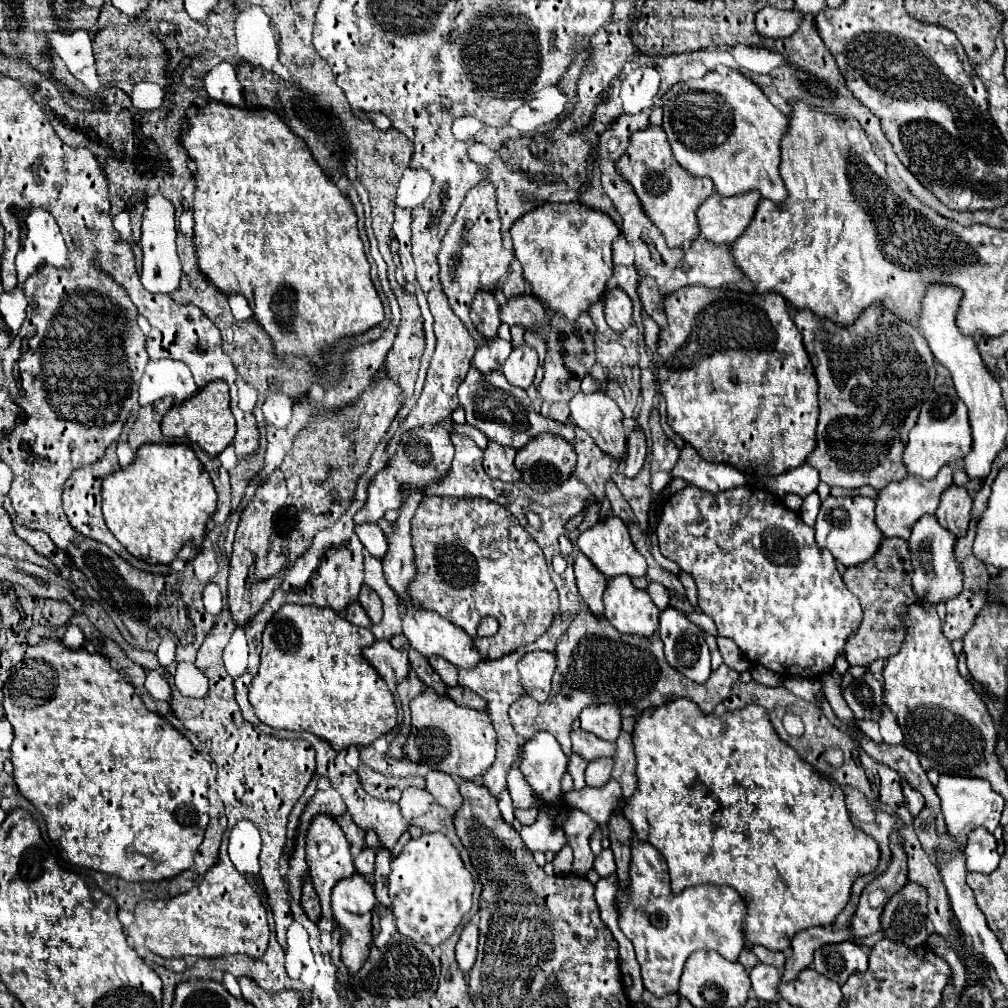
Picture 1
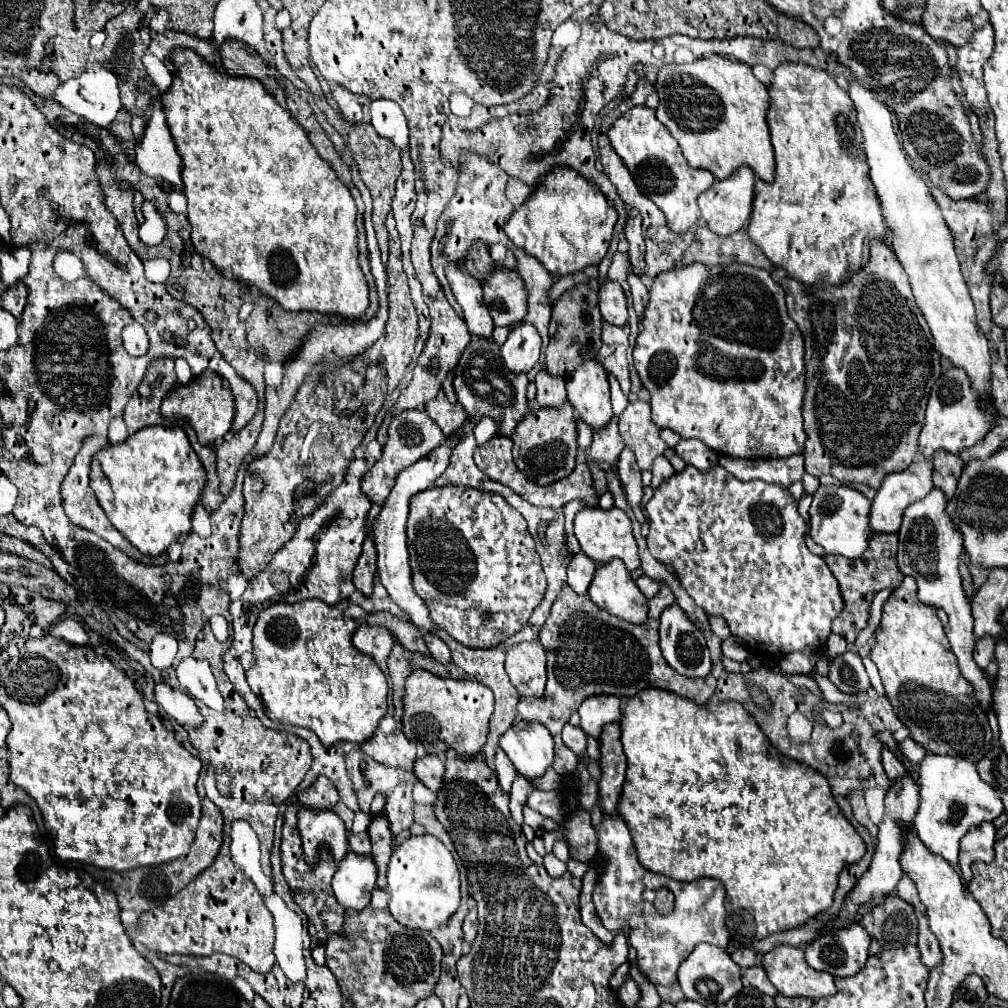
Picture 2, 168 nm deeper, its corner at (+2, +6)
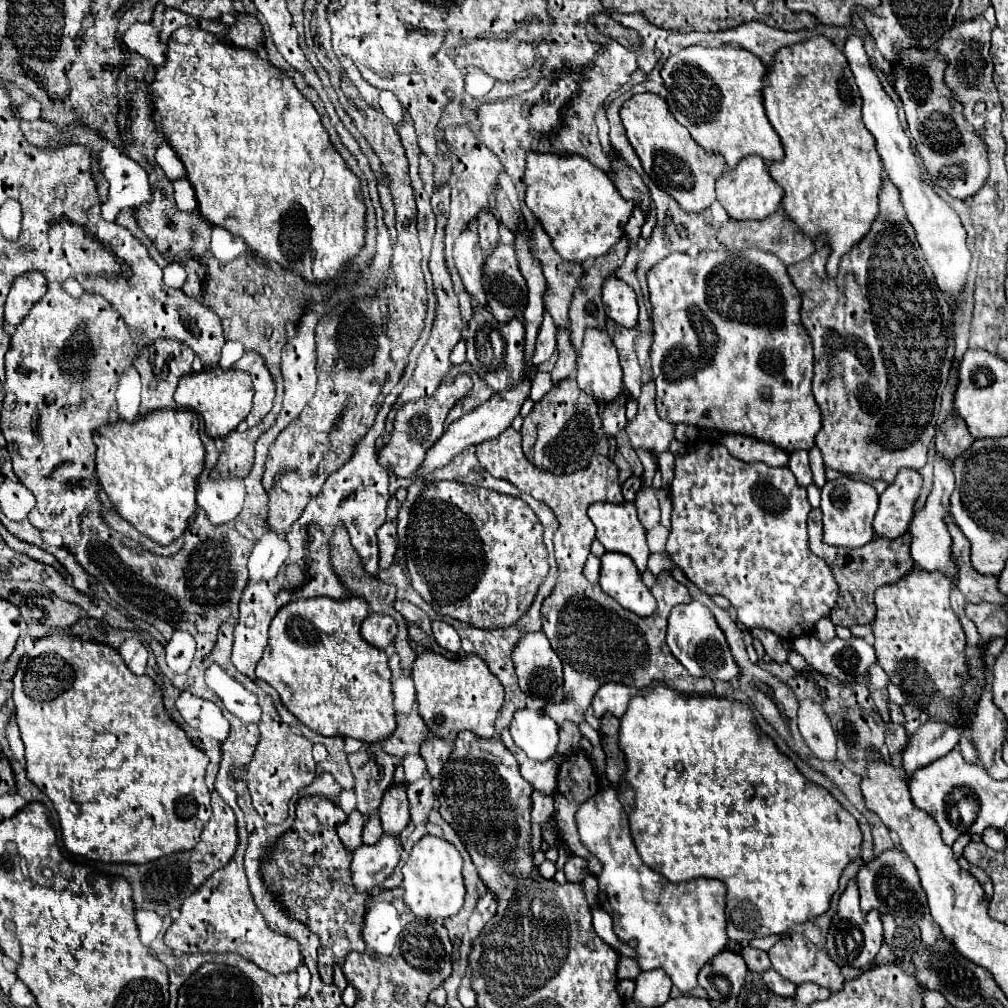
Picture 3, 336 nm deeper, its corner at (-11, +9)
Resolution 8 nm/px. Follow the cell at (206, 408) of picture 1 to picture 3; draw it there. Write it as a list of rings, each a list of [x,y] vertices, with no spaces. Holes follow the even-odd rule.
[[[205,369],[199,373],[189,373],[185,379],[181,379],[177,391],[175,391],[175,403],[179,407],[189,407],[195,413],[199,413],[205,421],[205,431],[211,439],[225,437],[231,431],[237,429],[237,425],[249,415],[253,401],[253,385],[249,375],[237,369]]]

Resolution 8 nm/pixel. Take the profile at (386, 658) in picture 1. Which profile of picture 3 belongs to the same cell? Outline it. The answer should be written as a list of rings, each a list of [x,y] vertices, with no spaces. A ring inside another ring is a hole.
[[[371,613],[363,625],[361,625],[361,635],[367,643],[371,643],[377,649],[387,649],[397,635],[397,623],[389,615],[377,615]]]

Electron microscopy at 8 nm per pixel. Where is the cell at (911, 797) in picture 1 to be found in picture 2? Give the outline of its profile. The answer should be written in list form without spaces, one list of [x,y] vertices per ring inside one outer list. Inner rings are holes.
[[[882,748],[882,766],[884,766],[884,772],[888,774],[890,780],[898,778],[900,774],[904,774],[904,764],[900,762],[900,758],[890,750],[890,748]]]

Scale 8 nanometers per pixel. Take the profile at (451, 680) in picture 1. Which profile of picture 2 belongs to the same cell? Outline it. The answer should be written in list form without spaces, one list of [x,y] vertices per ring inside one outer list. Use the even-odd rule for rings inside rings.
[[[424,634],[424,640],[426,640],[426,644],[428,644],[430,654],[432,654],[440,664],[450,664],[450,662],[452,662],[452,660],[450,660],[450,648],[446,646],[446,642],[444,642],[440,636],[436,636],[436,634]]]

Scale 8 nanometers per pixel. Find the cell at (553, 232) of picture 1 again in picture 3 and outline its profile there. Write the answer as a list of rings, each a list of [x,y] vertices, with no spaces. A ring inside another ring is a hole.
[[[529,153],[527,155],[527,171],[525,171],[525,205],[537,217],[543,231],[551,237],[553,249],[565,259],[573,263],[583,263],[587,259],[597,259],[607,255],[623,237],[623,227],[633,211],[633,203],[621,197],[613,181],[605,171],[599,167],[593,167],[587,159],[581,159],[581,155],[553,155],[553,153]]]

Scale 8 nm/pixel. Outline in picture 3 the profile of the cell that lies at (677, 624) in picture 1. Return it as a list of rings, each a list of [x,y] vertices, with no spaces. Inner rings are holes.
[[[699,601],[677,605],[671,611],[667,625],[667,645],[671,653],[679,659],[679,663],[695,677],[709,677],[713,681],[715,679],[731,681],[739,673],[733,655],[729,651],[729,645],[725,641],[725,635],[719,631],[719,625],[713,619],[711,611]]]

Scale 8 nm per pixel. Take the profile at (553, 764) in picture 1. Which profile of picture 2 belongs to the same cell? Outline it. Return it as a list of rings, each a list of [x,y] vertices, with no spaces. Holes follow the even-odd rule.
[[[518,720],[500,736],[500,748],[524,778],[536,778],[552,766],[554,740],[538,722]]]

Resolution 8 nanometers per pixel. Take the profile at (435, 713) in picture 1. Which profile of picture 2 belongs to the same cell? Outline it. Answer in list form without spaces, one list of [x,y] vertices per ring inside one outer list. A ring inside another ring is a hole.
[[[414,670],[406,678],[406,692],[404,692],[404,734],[412,742],[422,742],[428,754],[444,756],[448,748],[454,748],[462,758],[476,758],[482,752],[482,746],[486,744],[486,734],[488,734],[488,720],[494,710],[494,694],[484,686],[482,682],[476,682],[474,678],[462,678],[462,680],[452,680],[452,678],[440,678],[428,670]]]

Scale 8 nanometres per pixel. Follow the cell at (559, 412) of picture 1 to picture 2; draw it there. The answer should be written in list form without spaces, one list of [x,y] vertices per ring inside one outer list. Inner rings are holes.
[[[540,370],[534,378],[536,382],[536,400],[540,406],[562,406],[566,400],[564,378],[556,378],[548,374],[548,370]]]

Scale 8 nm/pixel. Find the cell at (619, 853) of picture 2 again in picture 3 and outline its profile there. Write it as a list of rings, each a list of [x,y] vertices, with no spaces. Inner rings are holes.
[[[613,785],[585,801],[575,819],[581,843],[603,863],[599,905],[613,917],[615,935],[623,943],[637,939],[637,961],[643,971],[663,969],[681,993],[697,987],[699,969],[723,951],[729,941],[725,929],[725,885],[707,877],[669,883],[663,875],[649,869],[637,855],[627,813]]]

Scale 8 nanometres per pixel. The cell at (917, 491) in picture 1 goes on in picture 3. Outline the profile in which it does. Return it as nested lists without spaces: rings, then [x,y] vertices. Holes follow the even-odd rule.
[[[901,469],[895,481],[879,497],[879,509],[873,521],[877,535],[895,539],[909,529],[911,513],[919,499],[923,477],[913,469]]]

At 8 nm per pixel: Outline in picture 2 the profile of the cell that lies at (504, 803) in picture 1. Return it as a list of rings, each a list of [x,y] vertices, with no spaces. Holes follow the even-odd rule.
[[[498,748],[496,750],[496,774],[498,774],[498,780],[500,780],[500,786],[504,792],[510,792],[510,786],[512,786],[512,780],[516,776],[516,768],[512,766],[512,762],[508,760],[508,756]]]

